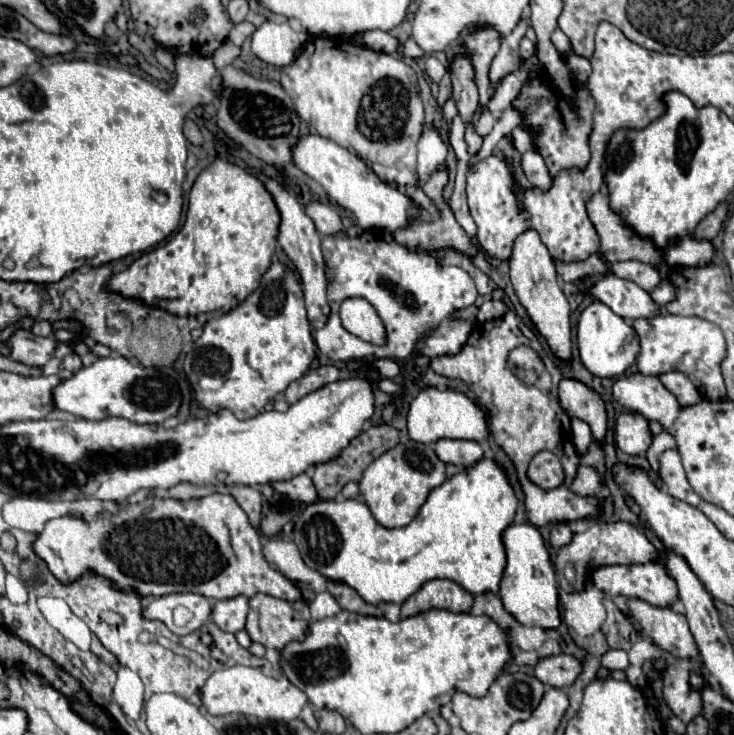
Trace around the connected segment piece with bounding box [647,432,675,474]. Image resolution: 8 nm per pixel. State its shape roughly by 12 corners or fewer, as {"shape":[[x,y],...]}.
{"shape":[[661,432],[653,438],[647,460],[653,472],[659,474],[659,456],[667,448],[675,448],[671,434]]}

